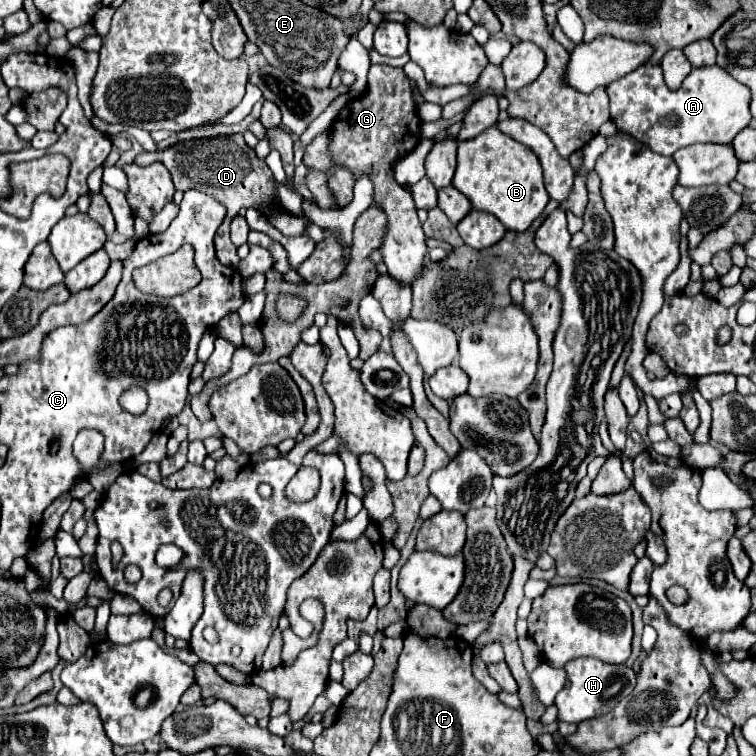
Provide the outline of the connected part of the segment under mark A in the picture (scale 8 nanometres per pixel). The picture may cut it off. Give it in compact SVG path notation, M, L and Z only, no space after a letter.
M642 65L634 69L632 73L612 81L608 87L610 97L610 115L618 131L632 135L640 143L648 145L652 151L660 155L674 155L678 149L694 145L694 143L722 143L730 145L736 133L740 133L744 127L748 127L752 115L750 115L750 91L728 71L720 69L718 65L712 67L700 67L692 69L692 73L684 79L682 87L678 91L670 91L662 79L660 65Z

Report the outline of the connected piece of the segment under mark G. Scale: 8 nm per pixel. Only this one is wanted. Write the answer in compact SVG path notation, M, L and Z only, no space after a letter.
M372 65L368 71L368 89L362 97L348 101L330 127L330 159L336 167L346 167L354 177L368 175L374 185L374 201L386 213L388 227L378 251L388 273L400 283L412 283L424 267L426 245L424 231L416 215L412 195L394 179L394 163L416 149L420 143L420 117L416 111L414 89L404 69L390 65Z

